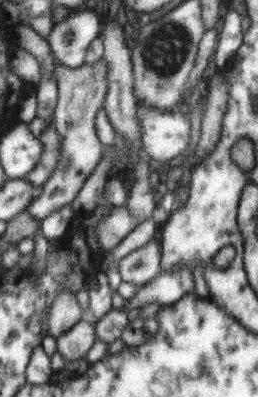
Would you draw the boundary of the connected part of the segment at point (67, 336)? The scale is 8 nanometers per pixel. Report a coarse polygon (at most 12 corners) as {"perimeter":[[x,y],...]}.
{"perimeter":[[79,320],[55,339],[67,362],[85,356],[95,339],[92,321]]}

